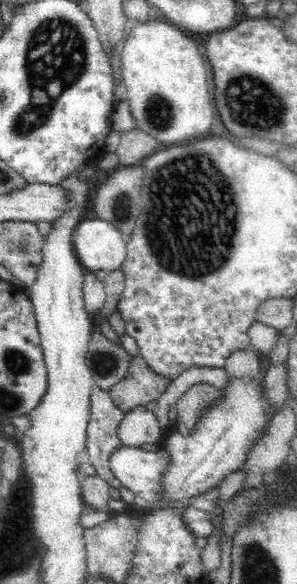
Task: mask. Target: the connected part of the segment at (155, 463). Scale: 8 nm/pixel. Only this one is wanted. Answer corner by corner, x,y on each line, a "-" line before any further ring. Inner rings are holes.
123,447
111,453
109,468
121,485
141,495
143,501
155,503
159,497
159,479
167,469
167,456
161,452

